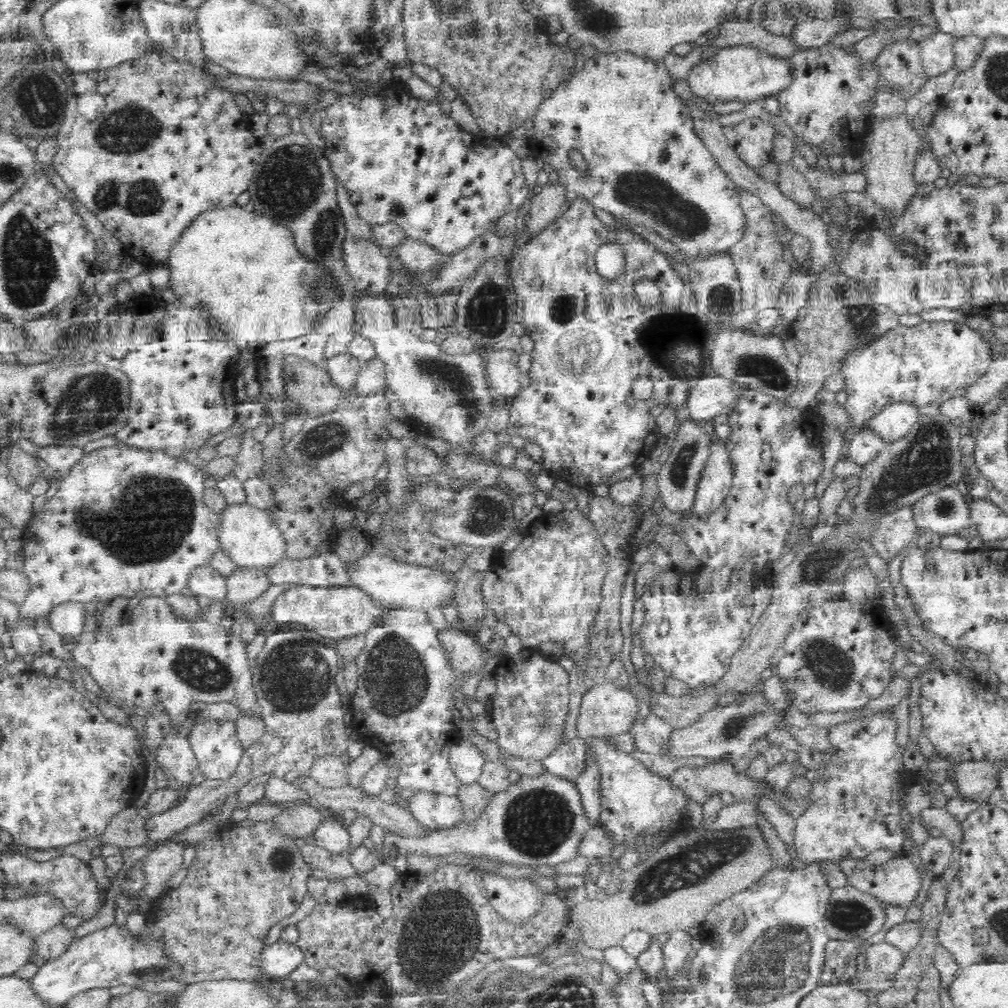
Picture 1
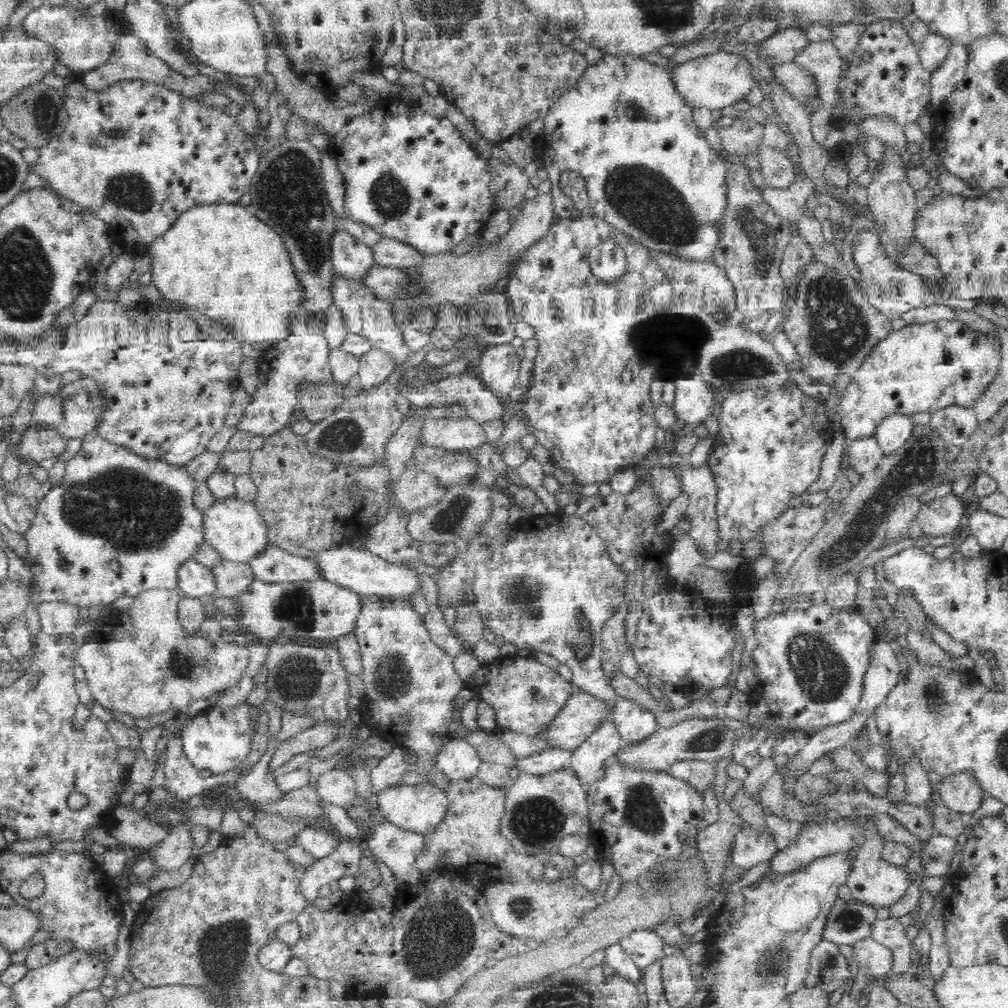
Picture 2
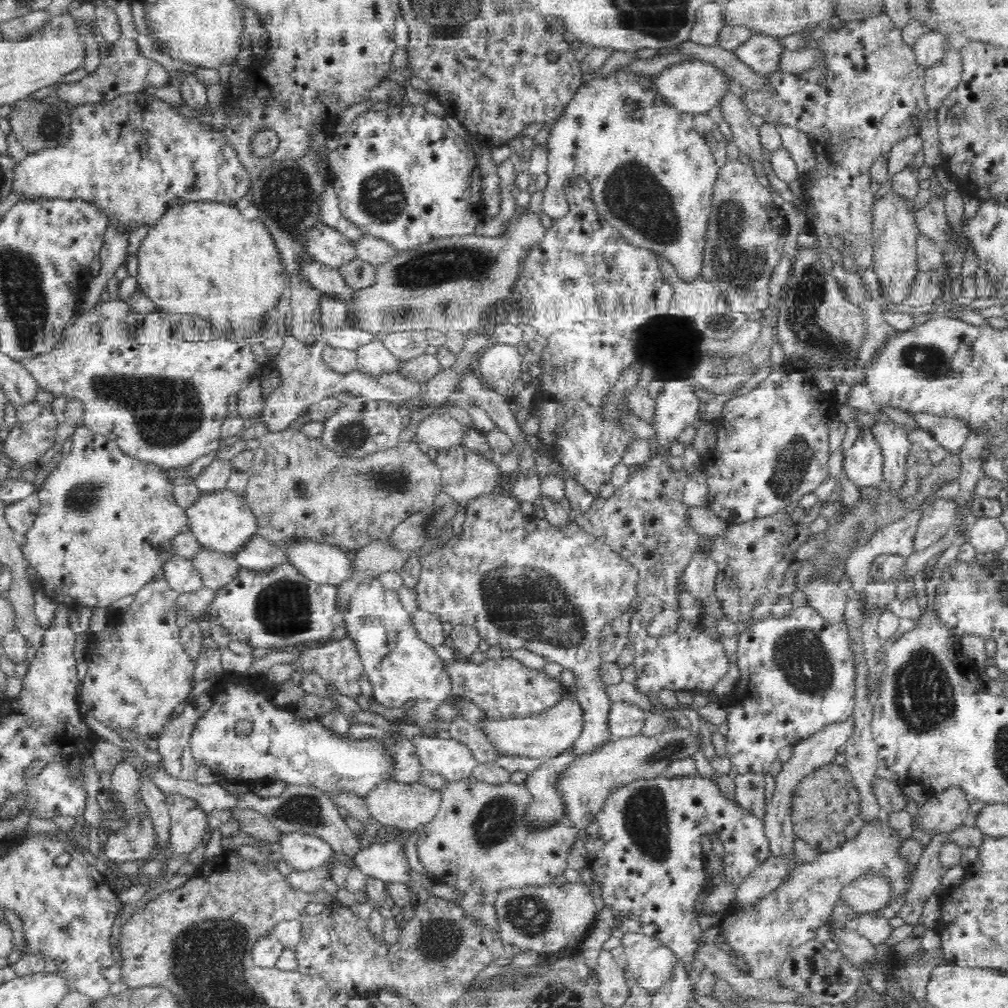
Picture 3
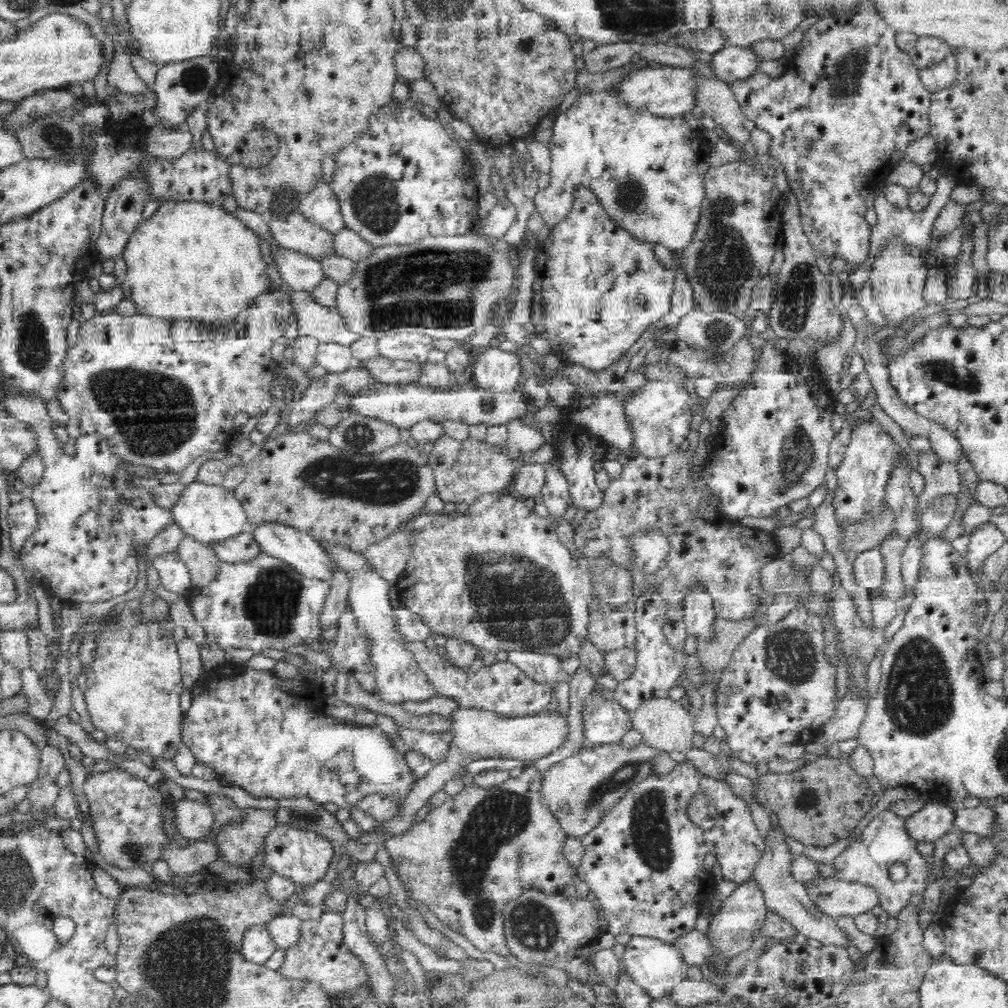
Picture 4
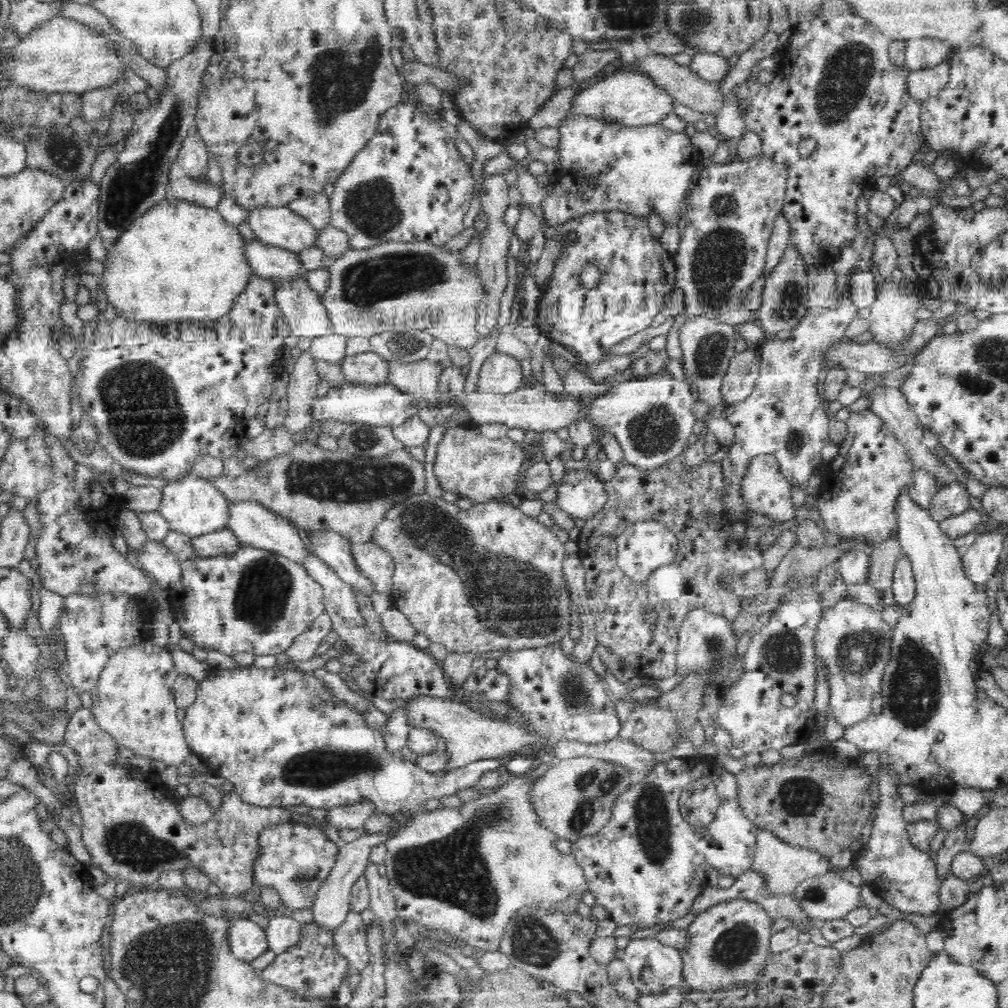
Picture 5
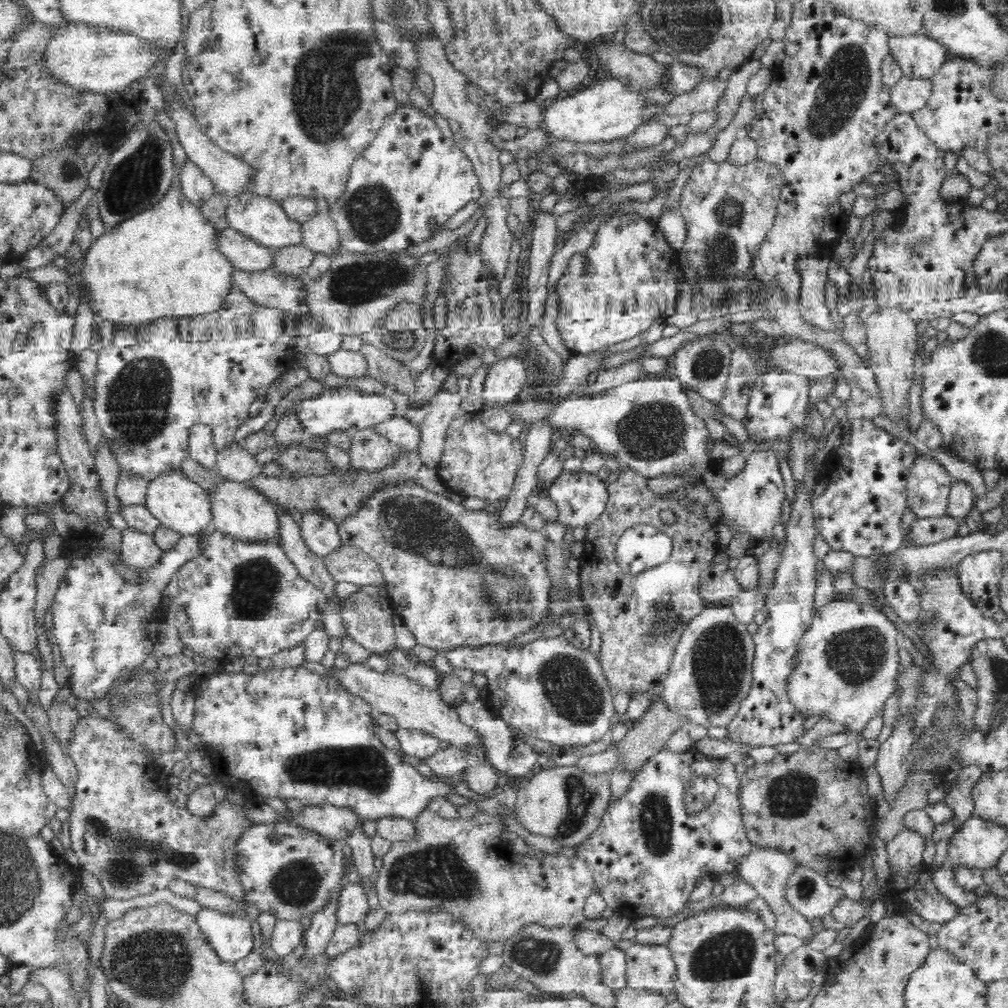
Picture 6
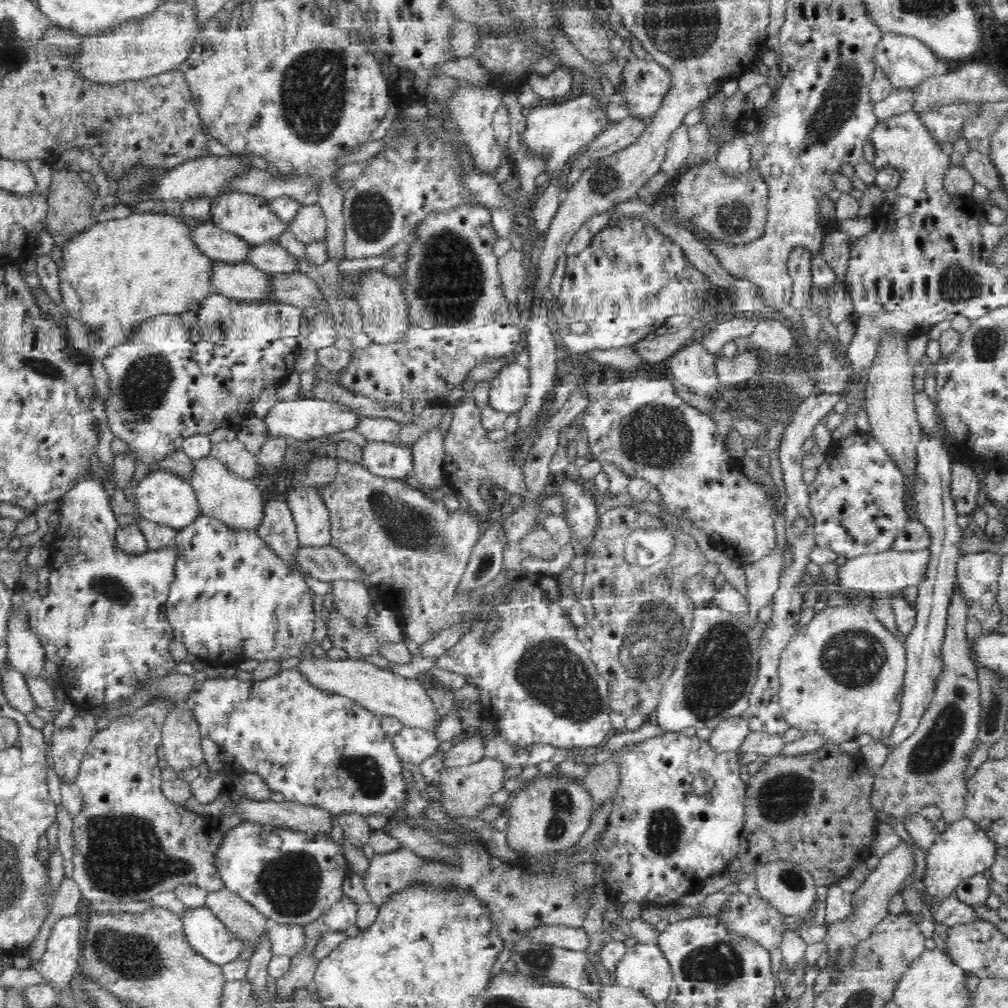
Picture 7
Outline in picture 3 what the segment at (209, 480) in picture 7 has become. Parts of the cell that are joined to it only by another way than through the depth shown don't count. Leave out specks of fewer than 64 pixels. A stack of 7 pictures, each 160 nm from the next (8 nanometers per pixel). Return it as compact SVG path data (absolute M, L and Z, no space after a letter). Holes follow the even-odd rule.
M298 540L290 547L280 548L283 548L285 552L287 552L293 566L296 566L301 574L304 574L314 583L340 586L354 579L356 576L353 554L342 548L328 544L319 544L315 541L303 541L302 543L298 543Z

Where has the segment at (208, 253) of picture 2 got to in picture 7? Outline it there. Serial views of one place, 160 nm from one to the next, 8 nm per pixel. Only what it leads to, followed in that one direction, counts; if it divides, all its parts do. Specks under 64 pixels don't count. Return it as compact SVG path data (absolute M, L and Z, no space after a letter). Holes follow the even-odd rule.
M150 211L130 213L125 218L116 218L90 225L89 229L74 235L62 247L62 262L58 263L58 267L60 267L60 285L62 285L63 300L67 305L65 313L70 313L70 315L84 321L84 324L88 325L88 328L99 338L100 342L111 348L124 344L125 341L131 338L132 332L148 319L158 315L180 315L185 314L185 312L196 311L205 299L217 293L215 284L212 283L216 261L200 249L192 234L194 234L194 229L186 224L186 215L184 213L180 214L180 212L154 213L154 211Z

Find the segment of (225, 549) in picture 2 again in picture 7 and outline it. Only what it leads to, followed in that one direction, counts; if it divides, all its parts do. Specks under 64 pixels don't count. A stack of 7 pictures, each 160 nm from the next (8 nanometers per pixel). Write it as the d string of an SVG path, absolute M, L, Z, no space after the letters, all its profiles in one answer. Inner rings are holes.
M170 470L153 471L146 475L134 490L134 502L143 519L182 530L196 523L202 510L190 481L184 480Z

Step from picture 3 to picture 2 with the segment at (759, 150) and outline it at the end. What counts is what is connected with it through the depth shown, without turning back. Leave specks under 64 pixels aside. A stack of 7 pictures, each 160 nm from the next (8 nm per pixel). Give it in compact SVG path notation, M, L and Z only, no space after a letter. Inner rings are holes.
M764 144L760 146L760 151L758 159L766 184L782 189L790 188L796 182L798 173L787 154Z

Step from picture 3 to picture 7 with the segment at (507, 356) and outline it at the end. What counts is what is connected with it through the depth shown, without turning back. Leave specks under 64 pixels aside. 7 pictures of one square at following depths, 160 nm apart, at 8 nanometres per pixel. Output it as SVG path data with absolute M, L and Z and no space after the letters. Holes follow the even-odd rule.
M512 359L490 380L489 405L509 415L515 414L524 406L530 385L526 361Z

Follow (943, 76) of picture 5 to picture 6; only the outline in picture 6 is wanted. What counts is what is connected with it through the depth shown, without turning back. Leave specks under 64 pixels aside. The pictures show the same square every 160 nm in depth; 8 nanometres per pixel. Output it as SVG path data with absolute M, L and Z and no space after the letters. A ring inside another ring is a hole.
M902 76L892 90L892 103L901 113L914 113L924 108L930 101L934 90L931 78L911 78Z

